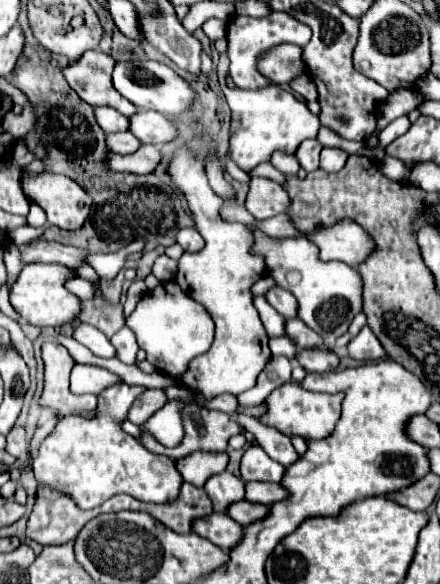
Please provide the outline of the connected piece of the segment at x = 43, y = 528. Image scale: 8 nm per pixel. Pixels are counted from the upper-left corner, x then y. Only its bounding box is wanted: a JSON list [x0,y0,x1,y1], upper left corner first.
[25,485,127,545]

